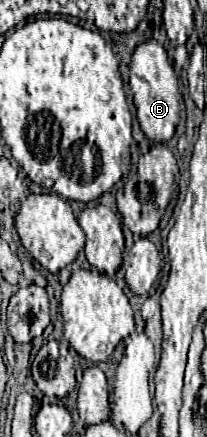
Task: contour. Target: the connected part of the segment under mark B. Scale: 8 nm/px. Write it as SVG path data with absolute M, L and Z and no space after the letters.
M148 40L136 48L130 66L130 90L134 94L138 122L146 138L154 144L170 140L174 136L176 124L180 122L180 90L166 50L156 40Z

